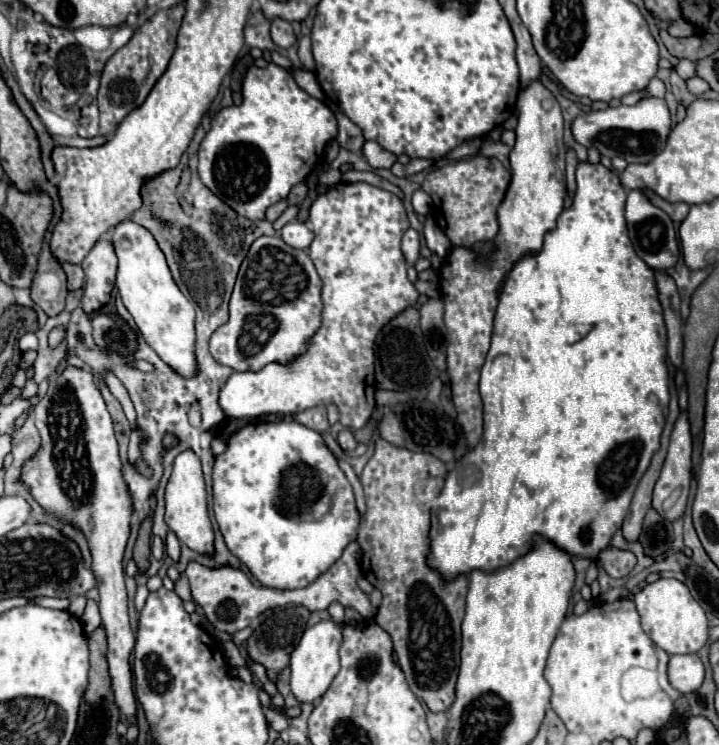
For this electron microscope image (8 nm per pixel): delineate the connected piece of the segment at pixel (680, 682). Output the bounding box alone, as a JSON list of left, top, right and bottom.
[669,655,703,695]

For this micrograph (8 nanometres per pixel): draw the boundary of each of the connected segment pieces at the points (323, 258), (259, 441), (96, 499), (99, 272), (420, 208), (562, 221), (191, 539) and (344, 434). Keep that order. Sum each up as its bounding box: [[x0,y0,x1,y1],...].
[[219,183,417,429],[213,423,359,589],[23,367,135,721],[81,237,117,313],[413,189,431,215],[427,161,669,581],[165,449,213,553],[337,429,357,451]]

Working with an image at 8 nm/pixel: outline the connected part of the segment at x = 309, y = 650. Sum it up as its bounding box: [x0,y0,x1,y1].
[291,619,343,703]

